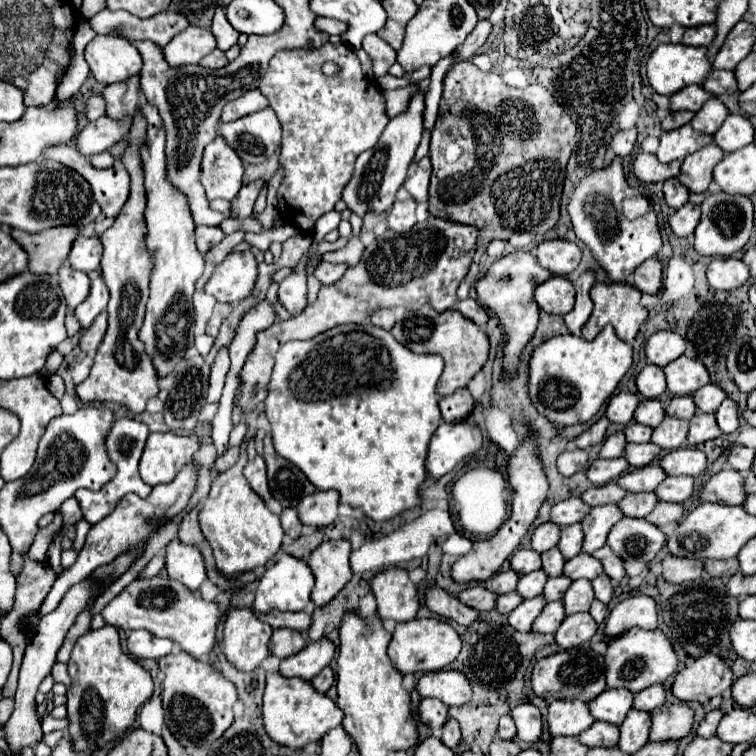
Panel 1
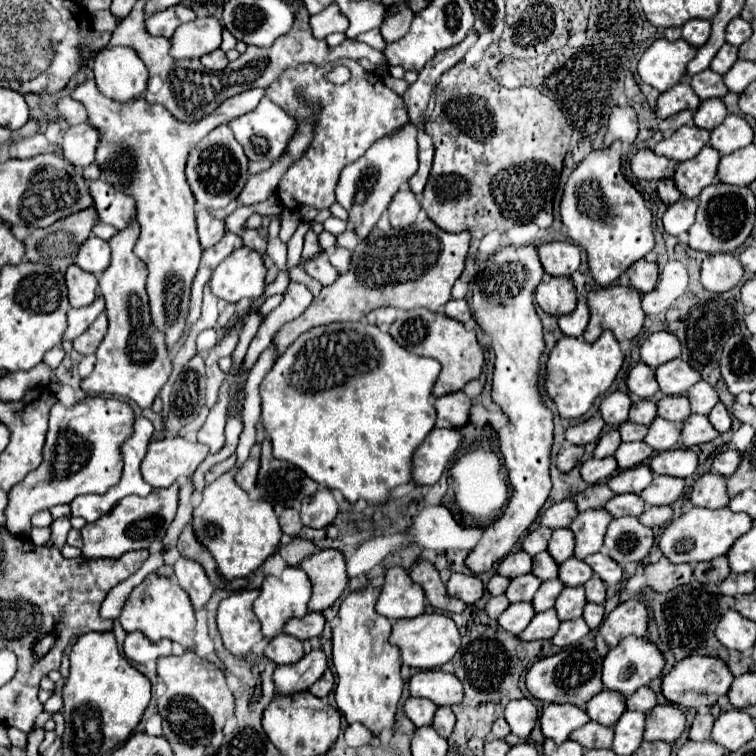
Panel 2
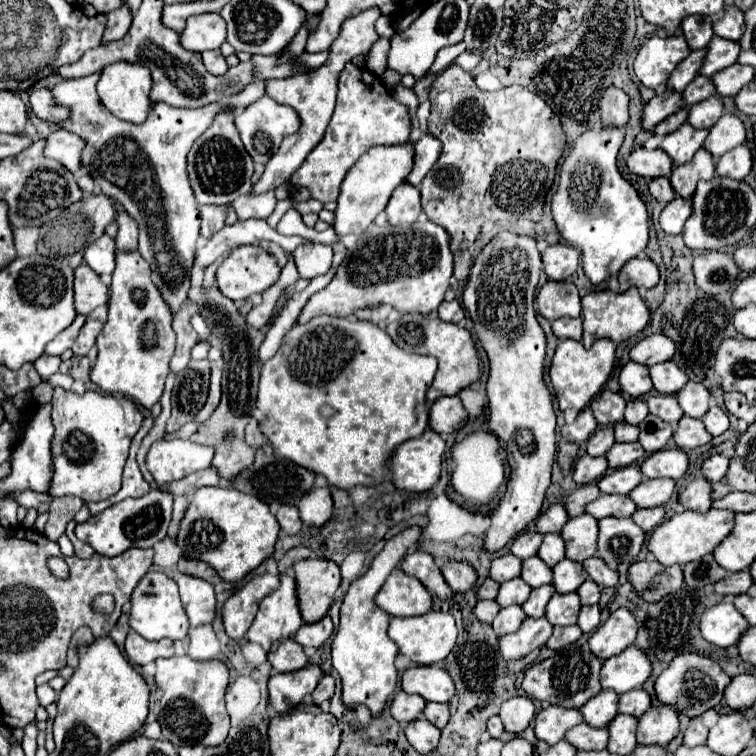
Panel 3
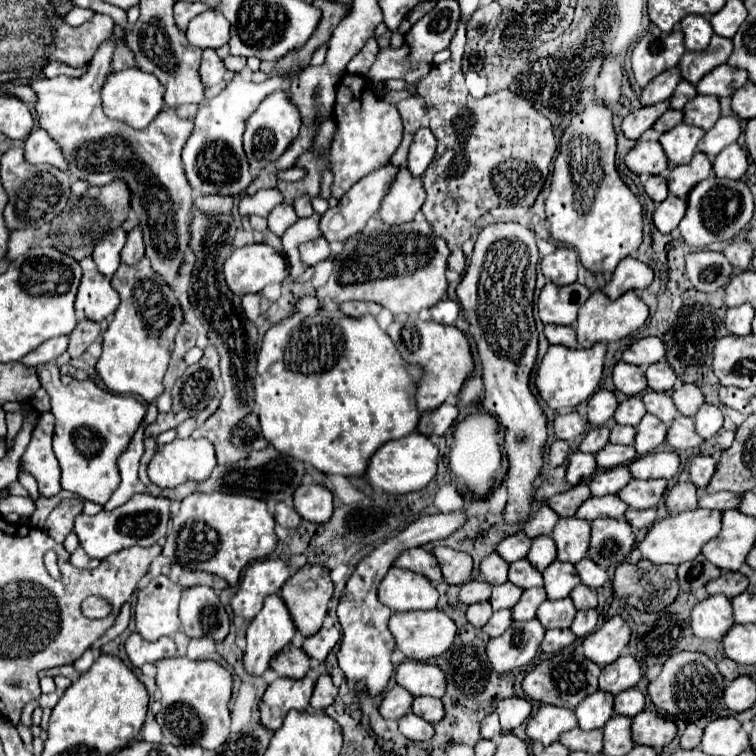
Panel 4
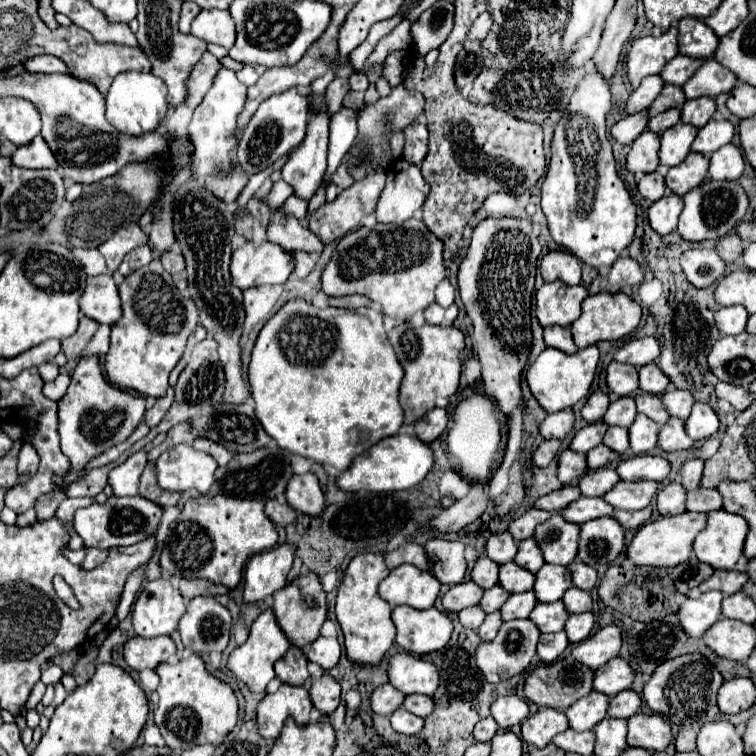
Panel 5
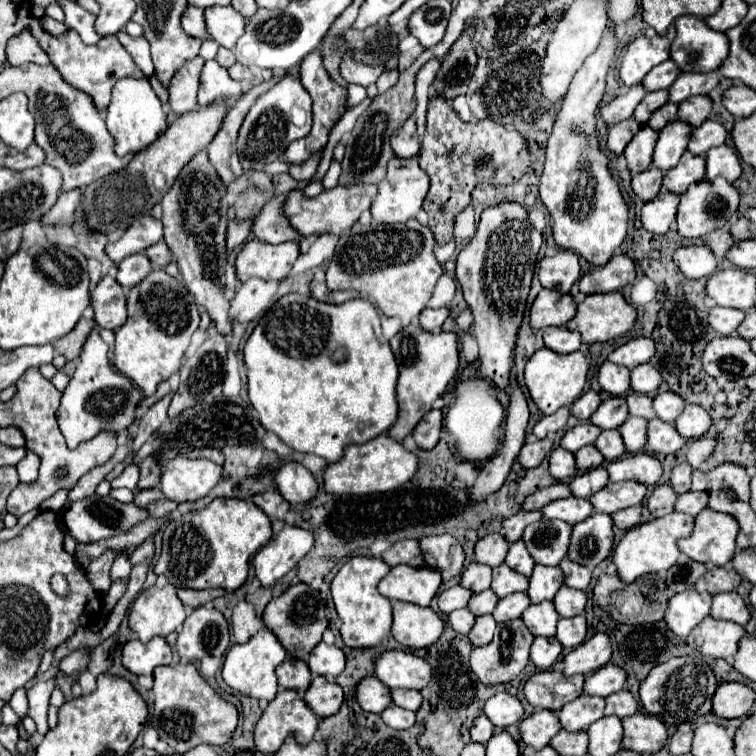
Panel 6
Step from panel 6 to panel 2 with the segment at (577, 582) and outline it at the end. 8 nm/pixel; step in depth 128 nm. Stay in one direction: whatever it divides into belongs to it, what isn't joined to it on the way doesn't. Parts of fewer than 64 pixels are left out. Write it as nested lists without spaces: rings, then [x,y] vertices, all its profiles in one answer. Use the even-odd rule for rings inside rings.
[[[598,552],[598,554],[592,554],[588,558],[584,558],[584,562],[594,570],[594,574],[608,586],[614,586],[614,584],[620,584],[622,582],[622,568],[610,560],[610,556],[606,556],[604,552]]]

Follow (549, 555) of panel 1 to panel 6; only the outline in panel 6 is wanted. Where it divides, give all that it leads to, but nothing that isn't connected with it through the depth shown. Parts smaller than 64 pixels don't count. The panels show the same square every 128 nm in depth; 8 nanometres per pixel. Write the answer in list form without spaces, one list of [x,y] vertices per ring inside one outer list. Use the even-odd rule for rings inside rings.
[[[500,564],[492,570],[492,590],[498,598],[504,598],[508,594],[514,592],[526,592],[526,590],[514,590],[514,588],[526,588],[528,586],[528,578],[520,576],[518,572],[512,572],[512,568],[508,568],[506,564]]]

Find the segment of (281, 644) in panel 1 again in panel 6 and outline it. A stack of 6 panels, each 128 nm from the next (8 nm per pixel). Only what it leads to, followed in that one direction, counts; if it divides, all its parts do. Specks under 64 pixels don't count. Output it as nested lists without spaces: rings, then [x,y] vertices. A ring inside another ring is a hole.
[[[286,656],[286,660],[276,668],[278,684],[286,690],[296,690],[298,694],[304,694],[312,682],[310,668],[304,660],[292,660]]]

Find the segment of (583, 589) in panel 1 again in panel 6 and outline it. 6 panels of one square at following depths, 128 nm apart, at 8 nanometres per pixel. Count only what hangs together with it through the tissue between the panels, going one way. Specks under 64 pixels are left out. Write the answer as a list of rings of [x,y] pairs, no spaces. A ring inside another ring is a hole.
[[[540,602],[528,606],[522,616],[524,624],[534,636],[554,636],[556,634],[556,622],[558,622],[558,612],[554,610],[552,602]]]

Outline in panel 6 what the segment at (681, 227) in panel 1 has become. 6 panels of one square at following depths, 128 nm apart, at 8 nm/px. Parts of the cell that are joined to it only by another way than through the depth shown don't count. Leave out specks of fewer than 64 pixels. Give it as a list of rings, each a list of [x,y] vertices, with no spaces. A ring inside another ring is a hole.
[[[660,192],[654,200],[646,202],[642,208],[642,226],[654,234],[664,234],[676,224],[678,196],[672,192]]]

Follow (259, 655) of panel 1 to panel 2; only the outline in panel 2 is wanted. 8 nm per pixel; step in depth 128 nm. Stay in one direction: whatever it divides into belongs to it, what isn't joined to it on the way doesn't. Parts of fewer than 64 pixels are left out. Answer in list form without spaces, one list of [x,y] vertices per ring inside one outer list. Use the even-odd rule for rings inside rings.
[[[242,590],[224,598],[218,606],[218,630],[224,646],[234,656],[246,656],[254,644],[264,640],[260,636],[260,622],[252,610],[258,590]]]

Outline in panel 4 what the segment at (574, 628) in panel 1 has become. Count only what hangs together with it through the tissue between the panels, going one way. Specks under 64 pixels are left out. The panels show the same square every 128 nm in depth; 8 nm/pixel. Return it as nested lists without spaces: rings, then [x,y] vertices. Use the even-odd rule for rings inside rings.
[[[548,630],[542,640],[542,652],[546,652],[546,654],[560,652],[562,648],[570,646],[574,640],[576,640],[576,636],[572,636],[570,630]]]

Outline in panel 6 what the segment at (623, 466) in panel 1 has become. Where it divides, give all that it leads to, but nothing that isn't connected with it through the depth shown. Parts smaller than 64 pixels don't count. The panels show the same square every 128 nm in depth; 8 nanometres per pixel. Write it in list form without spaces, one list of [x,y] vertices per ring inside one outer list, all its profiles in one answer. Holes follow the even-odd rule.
[[[556,448],[550,452],[550,474],[556,480],[570,480],[572,476],[576,476],[576,458],[572,452],[564,450],[564,448]]]

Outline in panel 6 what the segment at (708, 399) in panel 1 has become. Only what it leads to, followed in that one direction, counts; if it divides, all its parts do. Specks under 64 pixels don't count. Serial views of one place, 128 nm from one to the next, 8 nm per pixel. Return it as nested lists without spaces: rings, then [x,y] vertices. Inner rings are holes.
[[[660,392],[652,398],[652,408],[656,416],[664,422],[674,422],[676,416],[680,416],[680,412],[684,410],[684,404],[686,402],[674,392]]]

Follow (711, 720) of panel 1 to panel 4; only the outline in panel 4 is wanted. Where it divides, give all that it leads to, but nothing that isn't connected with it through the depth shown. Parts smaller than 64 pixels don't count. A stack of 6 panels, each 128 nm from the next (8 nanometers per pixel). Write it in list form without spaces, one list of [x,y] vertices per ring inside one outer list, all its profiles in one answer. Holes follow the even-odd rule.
[[[690,724],[684,730],[684,734],[680,736],[680,748],[692,750],[692,748],[696,748],[700,744],[700,740],[702,740],[702,728],[698,728],[696,724]]]

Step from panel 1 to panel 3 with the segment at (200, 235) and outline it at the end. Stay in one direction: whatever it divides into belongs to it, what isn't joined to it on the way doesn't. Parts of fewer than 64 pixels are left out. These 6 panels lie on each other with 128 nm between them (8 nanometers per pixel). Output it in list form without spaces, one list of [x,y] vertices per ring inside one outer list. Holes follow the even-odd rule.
[[[206,204],[198,206],[200,218],[202,218],[202,238],[212,238],[218,230],[224,228],[226,220],[226,206],[216,206],[216,204]]]

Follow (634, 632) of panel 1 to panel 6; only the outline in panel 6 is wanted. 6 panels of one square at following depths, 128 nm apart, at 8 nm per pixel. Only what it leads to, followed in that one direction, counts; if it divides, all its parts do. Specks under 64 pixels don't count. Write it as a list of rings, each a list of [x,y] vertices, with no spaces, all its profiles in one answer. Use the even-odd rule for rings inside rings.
[[[608,662],[604,668],[584,676],[584,692],[590,696],[606,698],[624,688],[626,688],[626,672],[612,662]]]

